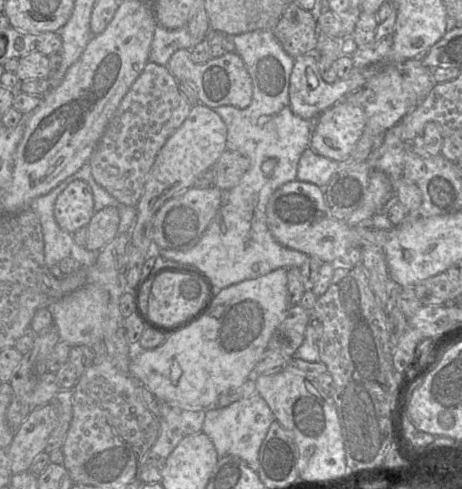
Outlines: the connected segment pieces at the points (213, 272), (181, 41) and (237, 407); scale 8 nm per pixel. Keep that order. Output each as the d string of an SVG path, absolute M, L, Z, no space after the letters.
M255 30L238 35L224 34L224 37L226 51L234 50L245 63L252 81L253 97L246 109L234 106L220 106L213 109L227 127L227 150L246 156L250 161L250 167L235 187L223 191L216 216L193 248L188 251L159 250L159 255L165 260L189 265L204 272L218 291L244 280L264 276L279 268L300 268L308 257L300 251L281 245L274 239L267 225L266 208L277 189L297 179L298 163L303 151L310 145L314 124L314 120L303 119L291 110L289 84L295 59L285 52L271 30Z
M157 25L150 47L149 61L167 67L176 51L191 50L198 43L200 42L190 35L187 26L168 30Z
M255 393L224 408L206 410L202 432L212 441L218 459L224 456L237 456L258 473L259 450L270 425L274 421L275 417L266 401L258 393Z

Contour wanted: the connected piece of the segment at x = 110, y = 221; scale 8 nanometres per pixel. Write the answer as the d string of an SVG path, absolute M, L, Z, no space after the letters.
M107 206L95 212L87 225L88 235L85 248L99 252L118 235L119 223L119 212L114 206Z

